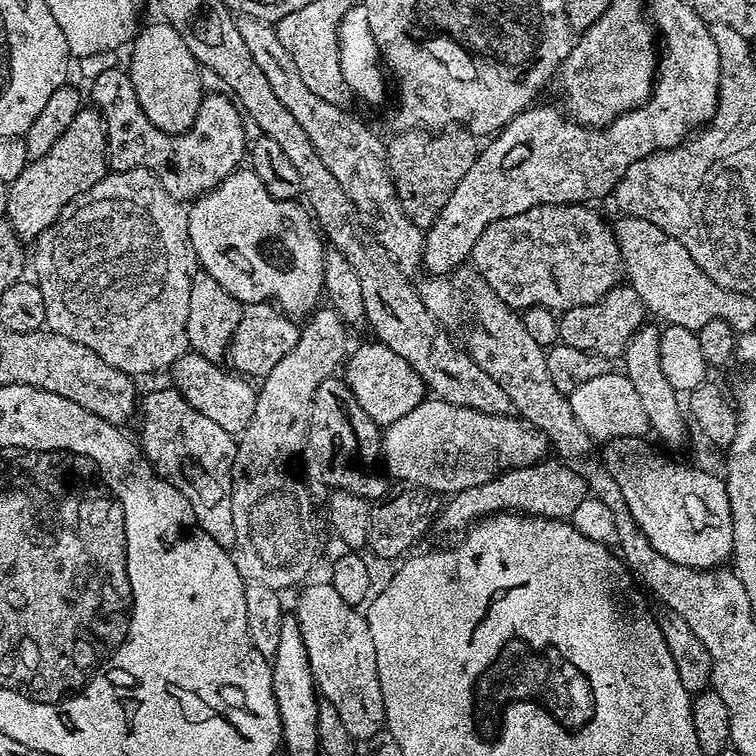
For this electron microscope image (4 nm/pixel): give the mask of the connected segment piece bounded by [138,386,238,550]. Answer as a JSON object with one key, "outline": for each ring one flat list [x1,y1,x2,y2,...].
{"outline":[[171,386,160,388,152,392,148,397,141,399,138,404,138,421,140,420,140,436,138,443,145,458,150,461,157,472,168,483,174,485,186,498,186,502,192,508,196,524,218,546,229,550,234,546,234,510,232,509,232,463,236,461,237,437,231,436,218,422,210,422,206,414,194,410,186,398,182,398,179,392]]}

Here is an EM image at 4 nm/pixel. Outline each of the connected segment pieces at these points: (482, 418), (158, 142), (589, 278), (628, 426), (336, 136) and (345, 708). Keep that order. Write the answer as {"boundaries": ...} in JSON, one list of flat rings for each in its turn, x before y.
{"boundaries":[[[425,398,406,418,398,418,382,432,383,471,401,485,426,488,433,494,455,494,470,490,470,486,482,486,503,472,537,464,549,452,546,434,527,420,483,413,435,398]],[[108,68,92,80,92,100,104,119,108,135,108,167,113,172,145,168,153,172,171,196,181,202,195,202,200,196,222,183,241,167,250,136,244,133,245,117,227,95,205,95,196,120,187,132,163,132,146,118,127,71]],[[539,204,522,214,490,222,482,230,482,238,474,242,471,267,513,310,546,308,563,314,574,306,598,302,611,288,619,288,626,275,613,225,607,224,592,208,595,207,588,204]],[[610,370,606,374,598,374,598,378,590,378,590,382,582,382,578,390,570,393,568,401,574,410,574,416,594,441,610,441,618,434,618,429,626,436,649,435,648,418,646,409,642,406,642,398,638,398,634,385,623,371]],[[253,16,237,19,242,40,249,47,254,62,258,63,266,80,273,87,274,94,282,106,302,125,302,130,310,137,310,142,318,151,330,174,338,178,342,190,349,195,350,202,360,212,365,224,372,229,378,242,395,258,421,255,425,233,402,210,392,184,392,172,388,166,388,151,385,141,364,122,344,106,334,105,322,100,307,88,296,62,278,38,275,25,269,21,255,19]],[[331,582,311,584,303,589,305,592,296,604,294,615,305,642,315,689,323,703,338,710,353,740,363,742,371,736,379,737,379,732,385,727,384,703,382,686,378,682,374,637,370,634,367,615,353,605,342,602]]]}

